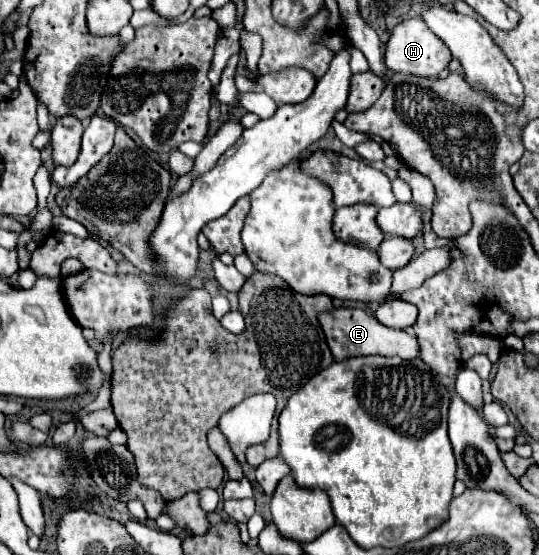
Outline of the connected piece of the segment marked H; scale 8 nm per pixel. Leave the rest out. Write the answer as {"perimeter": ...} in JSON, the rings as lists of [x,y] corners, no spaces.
{"perimeter":[[[406,19],[398,23],[386,43],[386,67],[390,71],[402,71],[412,73],[420,77],[436,77],[452,59],[452,53],[448,53],[448,47],[424,25],[422,19]]]}

